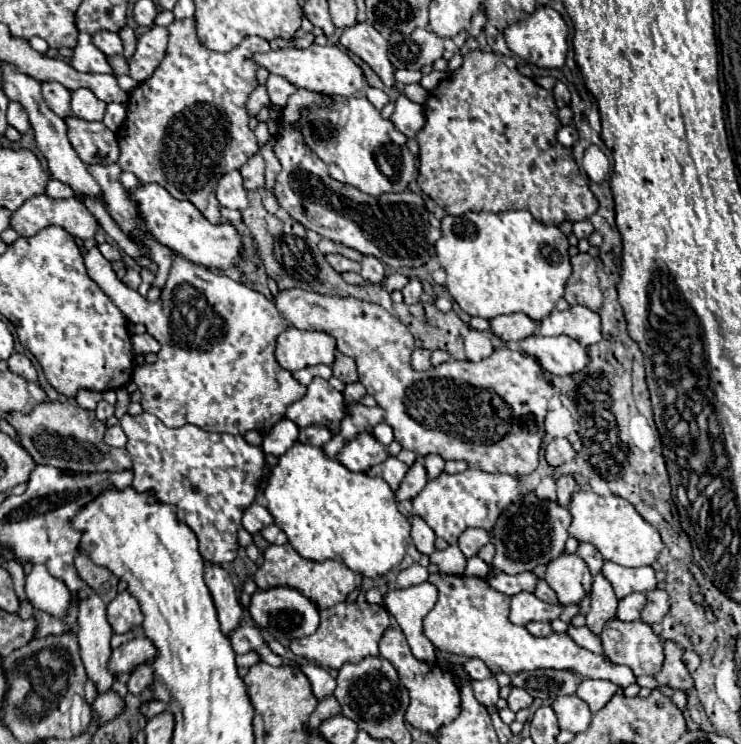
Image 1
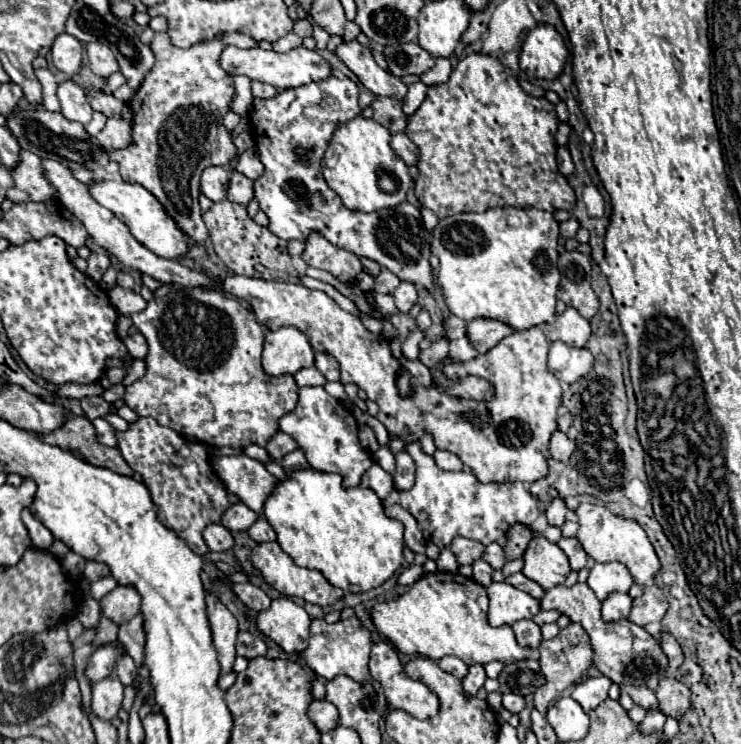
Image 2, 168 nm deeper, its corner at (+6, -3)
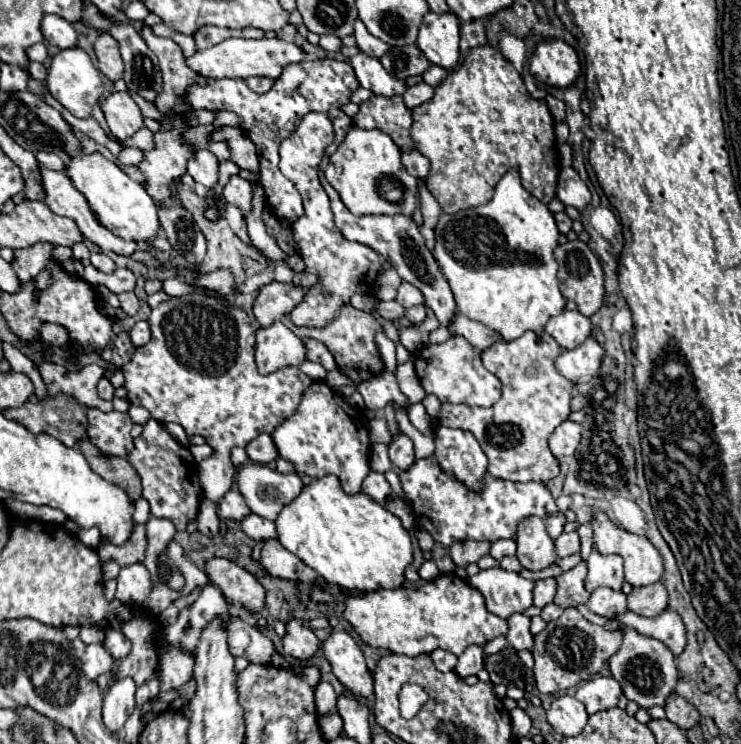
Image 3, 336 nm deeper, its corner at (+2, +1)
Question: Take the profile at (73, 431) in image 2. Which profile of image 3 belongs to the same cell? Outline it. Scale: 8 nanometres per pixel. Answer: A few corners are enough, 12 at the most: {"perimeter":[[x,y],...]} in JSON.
{"perimeter":[[88,438],[76,444],[104,480],[142,496],[142,482],[128,458],[106,458]]}

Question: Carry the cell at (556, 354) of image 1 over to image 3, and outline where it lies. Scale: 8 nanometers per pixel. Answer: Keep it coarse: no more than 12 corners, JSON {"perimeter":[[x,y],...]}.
{"perimeter":[[588,338],[564,350],[554,366],[574,384],[598,374],[602,346]]}

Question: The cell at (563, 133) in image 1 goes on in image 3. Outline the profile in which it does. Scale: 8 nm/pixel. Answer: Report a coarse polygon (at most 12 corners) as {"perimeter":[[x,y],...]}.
{"perimeter":[[562,166],[558,198],[584,210],[590,202],[588,186],[572,166]]}

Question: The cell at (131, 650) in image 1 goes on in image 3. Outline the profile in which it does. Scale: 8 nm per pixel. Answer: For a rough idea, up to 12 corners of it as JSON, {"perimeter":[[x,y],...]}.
{"perimeter":[[90,644],[82,672],[90,680],[108,672],[114,658],[102,644]]}

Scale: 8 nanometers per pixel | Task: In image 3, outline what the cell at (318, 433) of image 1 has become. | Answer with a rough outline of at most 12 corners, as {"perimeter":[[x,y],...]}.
{"perimeter":[[270,434],[246,446],[250,460],[270,464],[278,448]]}

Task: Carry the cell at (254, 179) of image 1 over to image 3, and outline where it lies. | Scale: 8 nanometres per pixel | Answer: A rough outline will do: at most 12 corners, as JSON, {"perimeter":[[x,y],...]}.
{"perimeter":[[232,176],[222,190],[228,204],[248,212],[252,186]]}

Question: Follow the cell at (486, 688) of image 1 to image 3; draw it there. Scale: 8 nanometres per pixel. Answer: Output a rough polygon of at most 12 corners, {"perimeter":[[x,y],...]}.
{"perimeter":[[470,646],[458,656],[462,678],[484,670],[482,648]]}

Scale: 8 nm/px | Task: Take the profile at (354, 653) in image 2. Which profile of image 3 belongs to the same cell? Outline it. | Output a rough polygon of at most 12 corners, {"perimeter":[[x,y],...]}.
{"perimeter":[[332,632],[322,654],[334,676],[356,696],[370,698],[374,678],[356,636]]}

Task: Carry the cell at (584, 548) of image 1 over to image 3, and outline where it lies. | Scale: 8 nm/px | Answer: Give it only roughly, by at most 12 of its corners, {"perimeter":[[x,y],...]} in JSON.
{"perimeter":[[562,532],[556,538],[560,558],[580,554],[578,532]]}

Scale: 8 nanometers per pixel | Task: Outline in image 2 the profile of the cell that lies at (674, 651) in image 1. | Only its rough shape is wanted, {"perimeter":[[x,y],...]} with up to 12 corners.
{"perimeter":[[676,678],[656,690],[660,712],[680,718],[692,706],[690,690]]}

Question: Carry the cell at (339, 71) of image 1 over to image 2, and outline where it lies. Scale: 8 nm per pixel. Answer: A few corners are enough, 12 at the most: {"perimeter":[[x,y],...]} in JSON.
{"perimeter":[[304,46],[284,54],[262,48],[222,50],[232,76],[278,90],[330,76],[330,64]]}

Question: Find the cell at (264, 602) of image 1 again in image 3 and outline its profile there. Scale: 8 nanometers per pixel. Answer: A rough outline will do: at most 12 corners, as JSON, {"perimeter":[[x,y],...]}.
{"perimeter":[[302,618],[286,622],[284,652],[310,660],[320,640]]}

